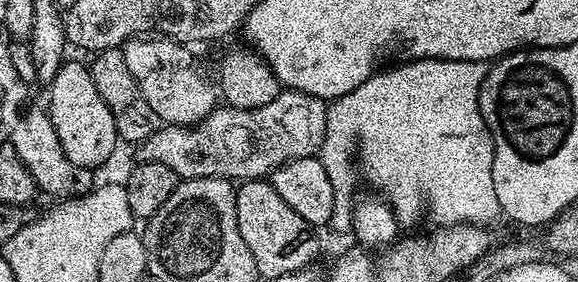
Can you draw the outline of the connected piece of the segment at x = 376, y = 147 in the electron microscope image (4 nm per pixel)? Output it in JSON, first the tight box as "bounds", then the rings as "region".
{"bounds":[319,57,501,230],"region":[[[428,57],[422,61],[397,63],[392,67],[382,68],[373,76],[367,78],[355,91],[336,98],[328,106],[326,111],[326,133],[323,135],[319,156],[327,175],[331,179],[331,187],[333,188],[332,228],[348,230],[351,225],[351,202],[349,203],[349,200],[353,197],[353,152],[356,149],[357,157],[361,160],[362,171],[369,173],[370,183],[377,185],[379,191],[377,193],[383,195],[384,200],[393,210],[402,226],[411,224],[424,211],[425,205],[429,205],[430,211],[435,216],[442,217],[440,220],[445,223],[472,223],[484,226],[485,221],[493,221],[496,217],[499,217],[501,204],[495,195],[495,183],[493,182],[493,134],[489,132],[483,115],[479,111],[479,91],[481,90],[481,84],[485,81],[486,72],[487,65],[483,61],[444,61],[443,59]]]}

